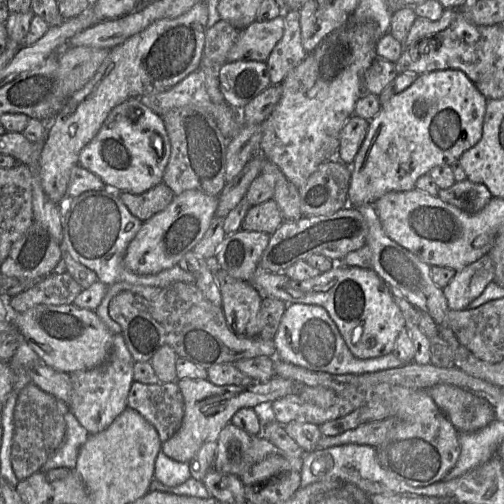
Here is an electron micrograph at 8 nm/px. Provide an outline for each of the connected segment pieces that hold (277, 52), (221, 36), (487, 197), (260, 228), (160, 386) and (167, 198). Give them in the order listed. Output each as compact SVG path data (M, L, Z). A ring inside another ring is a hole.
M290 10L282 14L285 19L283 35L265 61L268 68L269 79L273 85L281 84L287 74L298 66L308 54L302 45L299 11Z
M220 19L213 26L207 28L203 57L222 65L238 38L240 30L227 21Z
M468 179L455 182L447 189L439 189L438 196L446 203L468 213L477 213L492 199L489 189L481 183L474 183Z
M271 198L251 206L242 222L241 229L272 234L283 222L278 204Z
M176 381L144 384L133 382L127 407L139 412L156 429L160 441L170 439L184 417L184 399Z
M163 182L141 194L120 192L119 196L130 212L143 222L164 210L173 200L173 191Z

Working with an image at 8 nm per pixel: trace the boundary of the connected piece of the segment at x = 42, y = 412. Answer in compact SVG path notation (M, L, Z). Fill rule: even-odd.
M33 382L19 393L14 410L14 430L11 445L11 464L18 480L39 472L44 464L61 448L65 441L65 414L69 406L64 401L43 391Z

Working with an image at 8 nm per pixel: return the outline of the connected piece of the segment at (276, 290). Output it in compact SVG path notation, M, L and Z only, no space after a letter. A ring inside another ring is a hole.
M335 264L318 276L297 281L282 273L257 268L249 283L262 298L275 298L289 304L300 303L323 307L336 324L351 353L359 359L377 358L391 353L405 326L403 314L390 287L371 268Z

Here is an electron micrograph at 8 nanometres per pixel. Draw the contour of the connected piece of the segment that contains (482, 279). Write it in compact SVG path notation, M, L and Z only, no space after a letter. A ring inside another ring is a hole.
M489 255L457 271L442 289L450 310L466 310L470 302L479 297L494 280L494 265Z

